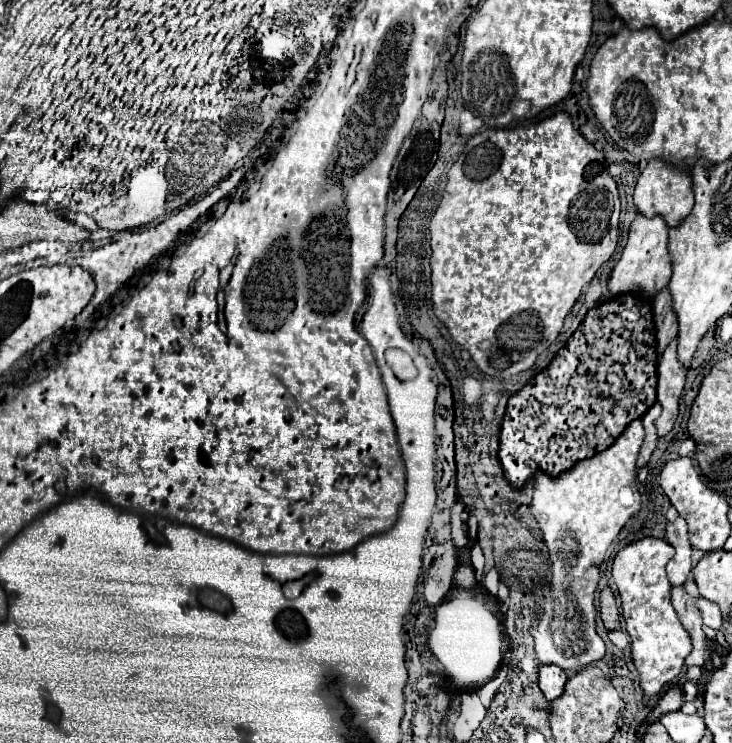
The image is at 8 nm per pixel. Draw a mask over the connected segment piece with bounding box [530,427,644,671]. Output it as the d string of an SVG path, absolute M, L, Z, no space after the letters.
M626 427L610 449L574 463L574 467L562 471L562 475L552 477L540 469L536 471L532 515L538 521L554 565L552 589L530 629L540 663L554 663L564 671L576 671L602 659L606 653L604 641L594 631L594 591L610 543L641 508L636 462L642 439L644 427Z

